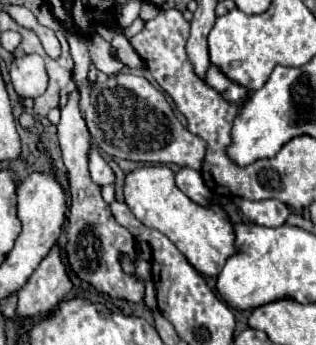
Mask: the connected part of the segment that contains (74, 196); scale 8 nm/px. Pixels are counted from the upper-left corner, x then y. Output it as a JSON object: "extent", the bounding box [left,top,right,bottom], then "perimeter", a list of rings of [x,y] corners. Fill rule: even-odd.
{"extent":[57,91,151,303],"perimeter":[[[77,91],[69,95],[67,105],[61,109],[61,123],[57,125],[59,147],[63,165],[69,177],[69,211],[67,211],[67,243],[65,253],[71,271],[85,283],[89,283],[95,291],[109,295],[111,299],[125,299],[133,303],[141,303],[145,295],[145,283],[151,279],[151,263],[145,259],[137,259],[137,243],[135,237],[113,219],[109,205],[101,199],[99,185],[93,183],[87,169],[87,151],[91,147],[91,135],[87,131],[83,113],[77,107]],[[129,257],[135,265],[135,273],[125,273],[121,267],[121,259]]]}

